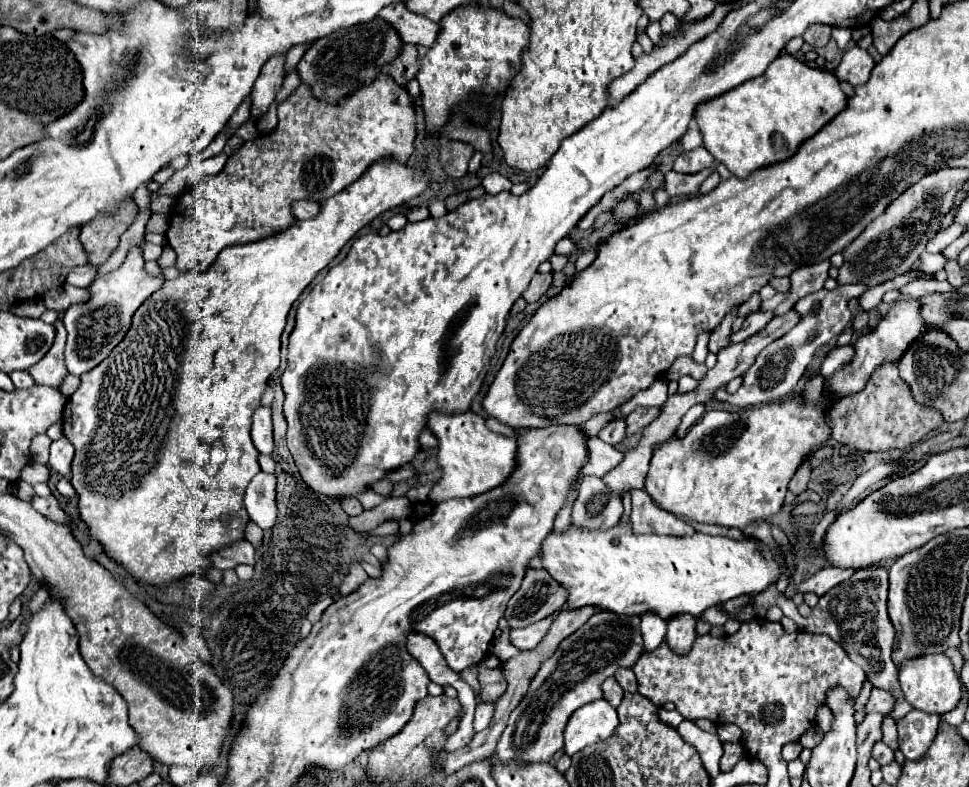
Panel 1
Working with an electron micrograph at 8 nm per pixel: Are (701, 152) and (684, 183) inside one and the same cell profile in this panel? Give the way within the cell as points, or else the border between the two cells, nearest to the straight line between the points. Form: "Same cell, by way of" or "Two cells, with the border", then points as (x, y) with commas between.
Two cells, with the border (673, 170), (681, 174), (696, 174), (697, 172), (702, 172), (704, 169), (715, 168)

